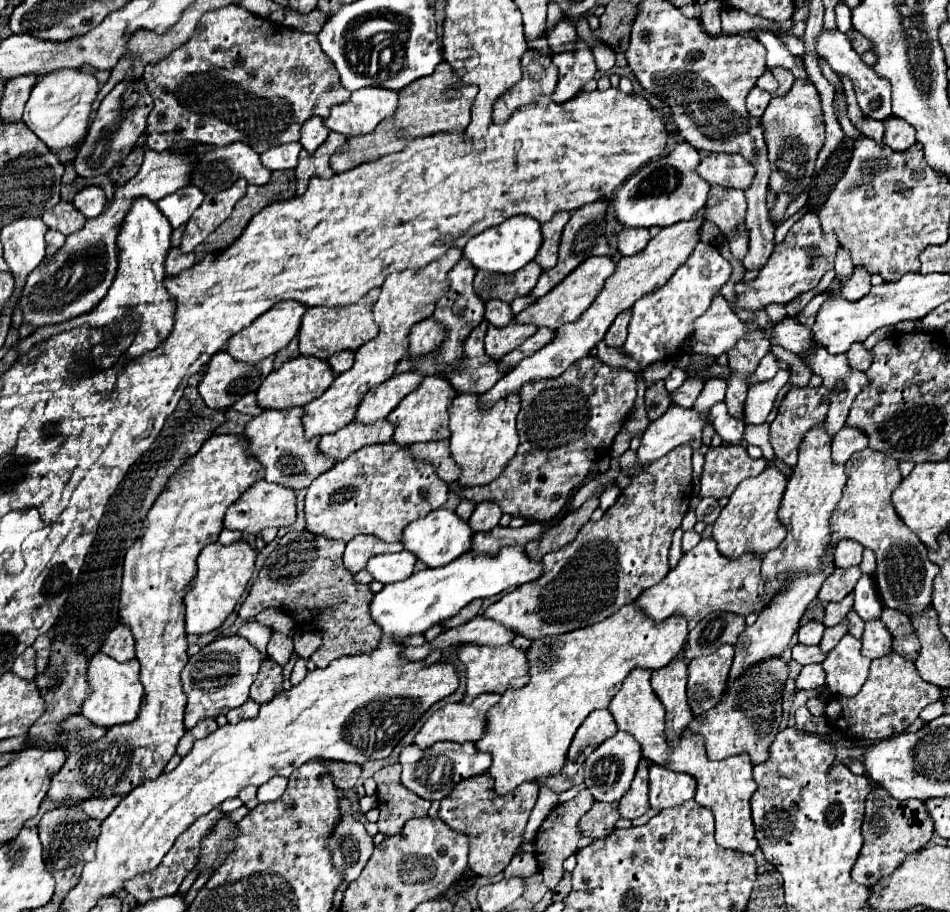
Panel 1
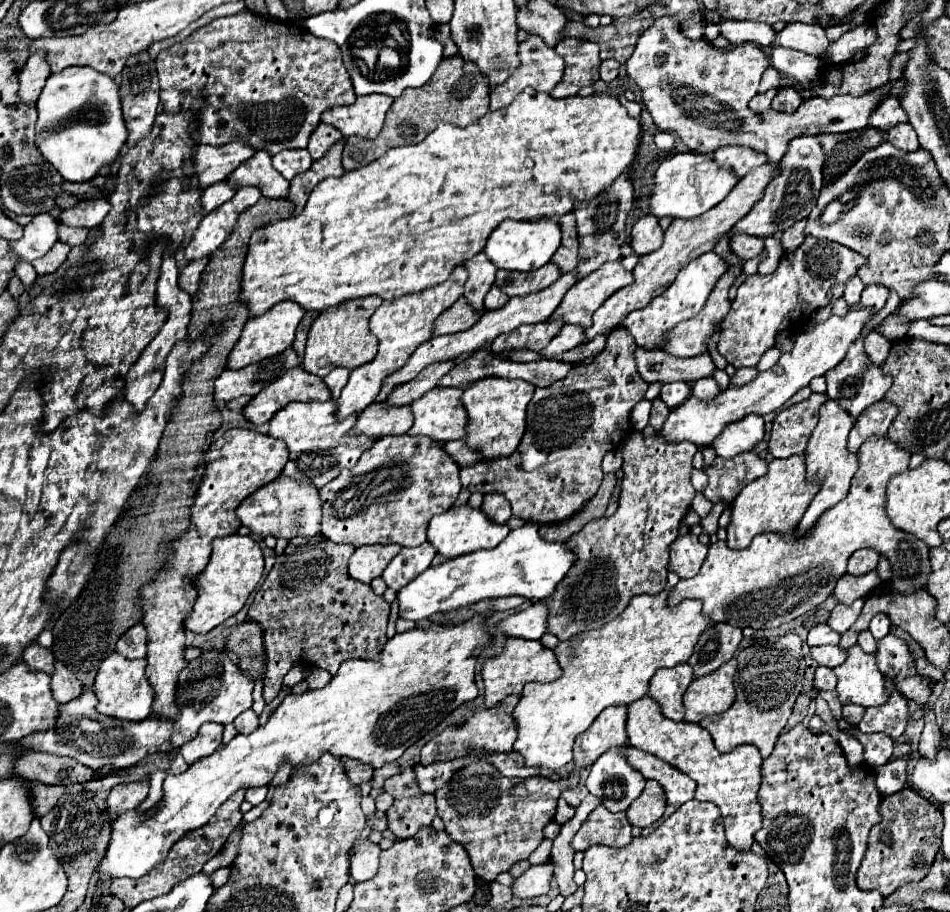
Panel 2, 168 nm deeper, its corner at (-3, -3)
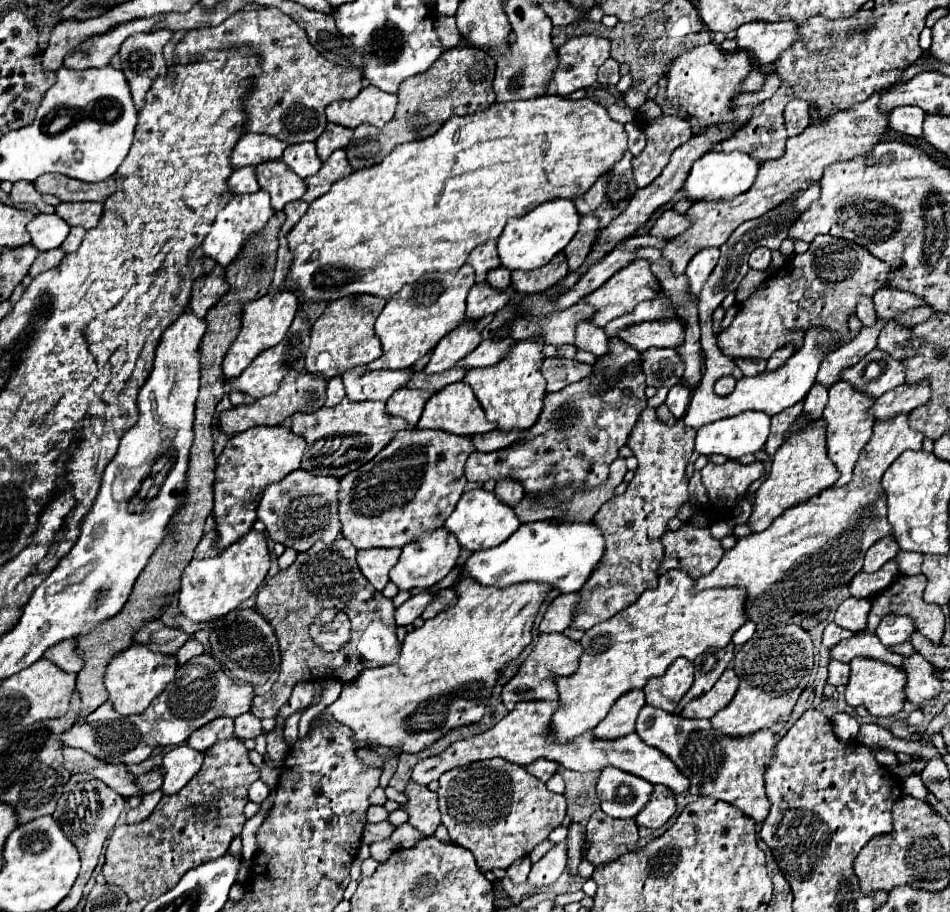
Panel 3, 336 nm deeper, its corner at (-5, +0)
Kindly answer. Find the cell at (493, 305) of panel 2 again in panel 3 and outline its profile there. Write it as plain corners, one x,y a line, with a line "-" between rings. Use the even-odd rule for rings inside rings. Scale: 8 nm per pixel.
496,267
496,269
492,269
492,271
488,271
488,275
486,275
486,281
494,287
494,289
506,289
508,285
510,285
510,269
506,269
506,267

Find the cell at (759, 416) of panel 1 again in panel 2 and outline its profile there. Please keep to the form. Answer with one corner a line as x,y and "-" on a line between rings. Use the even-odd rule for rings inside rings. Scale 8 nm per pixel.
746,416
744,420
736,422
722,430
722,434
712,442
714,450
722,458
732,458
740,452
748,452
764,438
764,418
762,416

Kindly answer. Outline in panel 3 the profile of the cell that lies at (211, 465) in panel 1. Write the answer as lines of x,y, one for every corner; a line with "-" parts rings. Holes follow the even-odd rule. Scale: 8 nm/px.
254,427
234,435
224,447
216,465
214,483
214,517
218,529
218,547
228,547
246,535
256,521
256,507
262,491
270,483
278,483
284,475
300,467
306,441
290,431
290,427

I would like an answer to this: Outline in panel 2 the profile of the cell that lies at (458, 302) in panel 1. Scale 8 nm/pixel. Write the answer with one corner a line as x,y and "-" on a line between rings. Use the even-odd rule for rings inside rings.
480,252
472,260
468,260
464,264
464,268
468,270
464,298
478,312
478,310
484,308
484,296
492,288
494,276
496,276
496,270
498,268
486,258
484,252

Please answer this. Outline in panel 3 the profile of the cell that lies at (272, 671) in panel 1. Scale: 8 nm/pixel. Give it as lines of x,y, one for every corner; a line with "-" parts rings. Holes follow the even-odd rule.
348,539
334,541
328,549
320,551
304,551
298,553
292,567
286,571
278,571
268,583
260,589
256,611
274,627
282,663
280,675
272,689
260,697
254,697
250,713
258,719
276,717
280,707
288,701
292,689
300,681
326,681
338,679
342,683
350,683
368,667
390,665
400,655
400,643
396,639
396,623
394,623
394,605
382,593
370,585
370,581
360,573
356,563
356,547
-
326,607
336,607
350,617
352,633
358,641
346,643
336,653
324,653
316,647
308,635
312,619
318,611

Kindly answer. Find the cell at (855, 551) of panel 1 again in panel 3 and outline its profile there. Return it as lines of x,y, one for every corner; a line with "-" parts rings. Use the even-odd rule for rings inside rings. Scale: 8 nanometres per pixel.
886,537
886,539
880,539
878,543
874,543
868,553
866,553
866,561
864,561
864,571
872,573
872,571
878,571
886,561
894,559
896,553
900,551
898,543
894,537

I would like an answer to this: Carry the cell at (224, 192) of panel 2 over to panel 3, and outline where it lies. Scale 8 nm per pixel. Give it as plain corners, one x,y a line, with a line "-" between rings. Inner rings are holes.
240,167
234,171
234,175
228,179
228,187
234,195
238,193
256,193
260,191
258,179
254,175
254,167

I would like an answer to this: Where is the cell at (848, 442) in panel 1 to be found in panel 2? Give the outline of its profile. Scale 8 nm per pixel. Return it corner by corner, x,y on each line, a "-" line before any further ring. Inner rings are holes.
880,400
872,406
868,406
858,420
854,422
854,428
850,430
848,438
848,450
858,452
860,446
872,438
872,436
886,436
886,430
890,428
894,416
898,414
898,408
892,402

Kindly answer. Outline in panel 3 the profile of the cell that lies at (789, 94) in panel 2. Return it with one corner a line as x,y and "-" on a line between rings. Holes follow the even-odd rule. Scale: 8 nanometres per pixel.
794,99
786,105
784,111
784,119
786,119
786,129
790,137
800,135
808,125
810,125
810,107
808,103
804,103
802,99

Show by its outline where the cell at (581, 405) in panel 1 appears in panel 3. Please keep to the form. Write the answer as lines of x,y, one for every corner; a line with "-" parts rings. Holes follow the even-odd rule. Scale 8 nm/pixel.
610,339
610,353
596,361
596,371
592,377
586,377
578,383
570,383
558,393
548,393
544,399
544,409
526,437
508,449
494,453
474,451
466,465
464,477
468,481
486,483
488,479
518,479
526,493
554,493
564,487
596,487
608,479
608,467
618,457
618,451
626,445
634,423
638,421
642,409
648,405
644,395
644,375
624,377
614,387
592,395
590,387
600,387
606,379
618,375
628,363
638,357
630,345
620,339
-
518,447
524,449
526,459
518,455

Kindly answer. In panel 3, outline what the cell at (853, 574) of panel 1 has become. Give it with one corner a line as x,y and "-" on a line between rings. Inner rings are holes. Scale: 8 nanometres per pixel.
892,559
890,563
886,563
882,569
874,571
874,573
864,573
860,571
852,583
850,583
850,593
852,597
874,597
880,591
884,591
886,587
890,587
890,583
894,583
894,579
900,575
898,571
898,561

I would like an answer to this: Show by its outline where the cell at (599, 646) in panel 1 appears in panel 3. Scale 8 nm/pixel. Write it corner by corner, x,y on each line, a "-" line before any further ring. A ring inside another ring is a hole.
672,569
666,575
660,577
660,583
656,589
646,591
640,595
636,603
614,615
612,619
588,629
582,637
584,655
580,657
580,667
570,677
558,677
558,693
562,707
552,717
552,729
550,737
558,743
568,743
580,733
586,733
594,729
610,711
612,703
632,691
642,689
650,677
662,675
678,657
684,657
688,661
694,661
700,653
704,653
710,647
726,647
732,639
732,635
748,621
744,607
746,607
746,589
744,587
730,587
730,589
708,589
708,591
696,591
694,589
696,579
692,579
682,569

